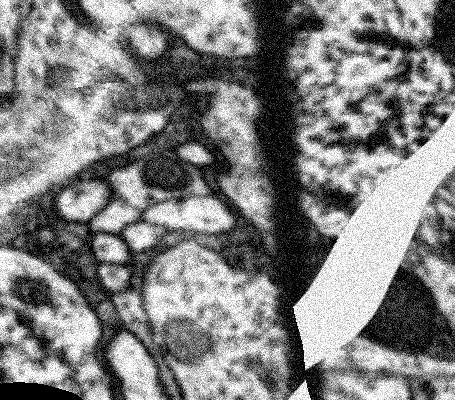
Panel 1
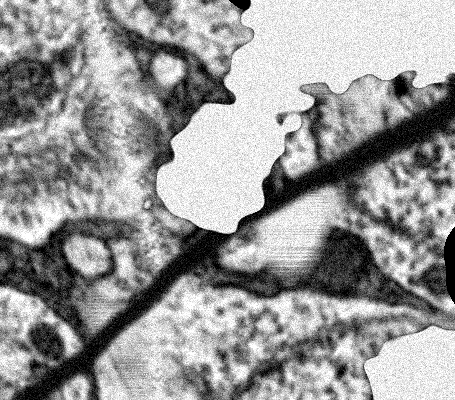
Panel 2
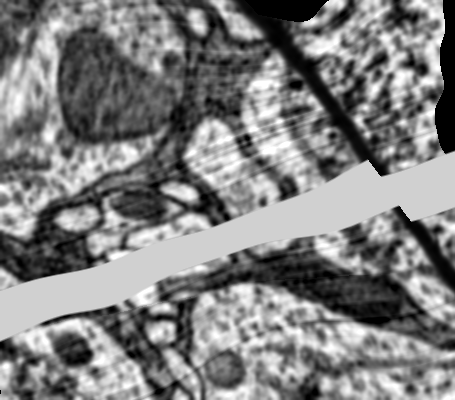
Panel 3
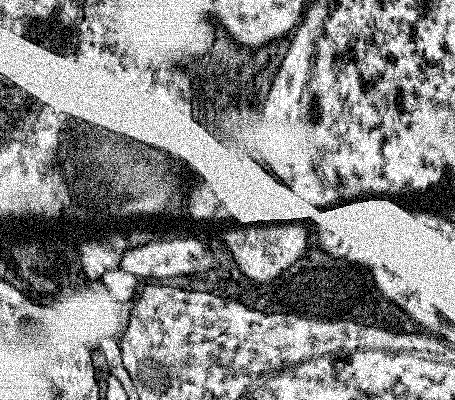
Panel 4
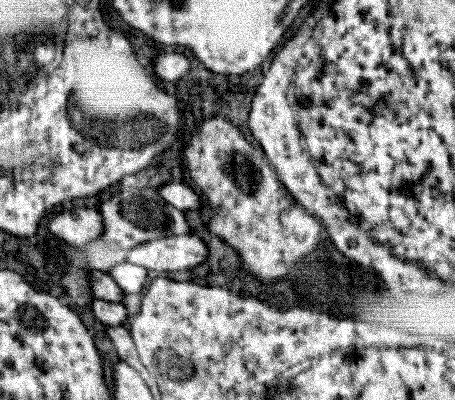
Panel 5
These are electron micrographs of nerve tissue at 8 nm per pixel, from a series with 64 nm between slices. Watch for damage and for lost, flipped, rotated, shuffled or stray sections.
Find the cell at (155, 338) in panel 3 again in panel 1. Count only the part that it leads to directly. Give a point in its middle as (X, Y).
(116, 278)

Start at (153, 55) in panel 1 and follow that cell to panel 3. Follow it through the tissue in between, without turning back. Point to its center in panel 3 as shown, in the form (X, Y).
(197, 24)

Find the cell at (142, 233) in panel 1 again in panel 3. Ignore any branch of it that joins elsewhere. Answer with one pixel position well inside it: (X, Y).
(148, 297)

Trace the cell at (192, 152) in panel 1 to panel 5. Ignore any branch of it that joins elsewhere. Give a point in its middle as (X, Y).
(176, 194)

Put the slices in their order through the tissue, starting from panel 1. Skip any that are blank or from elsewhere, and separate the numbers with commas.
1, 2, 5, 4, 3

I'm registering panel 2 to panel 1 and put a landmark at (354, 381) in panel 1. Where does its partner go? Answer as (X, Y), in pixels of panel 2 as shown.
(324, 341)

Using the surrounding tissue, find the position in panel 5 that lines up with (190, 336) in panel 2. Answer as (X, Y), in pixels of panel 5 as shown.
(216, 350)

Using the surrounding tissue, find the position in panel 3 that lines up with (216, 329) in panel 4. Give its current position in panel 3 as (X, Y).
(270, 315)

